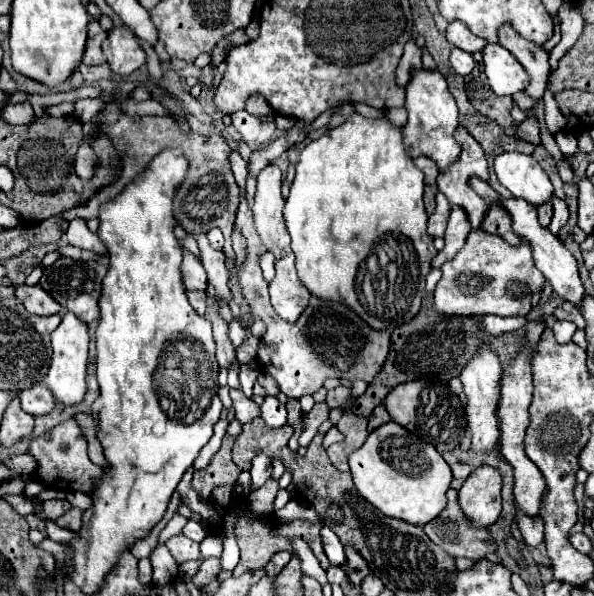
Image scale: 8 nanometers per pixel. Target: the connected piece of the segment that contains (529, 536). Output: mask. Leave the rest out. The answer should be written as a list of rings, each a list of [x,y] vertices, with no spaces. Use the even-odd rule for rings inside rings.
[[[516,507],[516,521],[526,545],[538,547],[544,541],[544,529],[540,531],[540,517],[526,517],[520,507]]]

